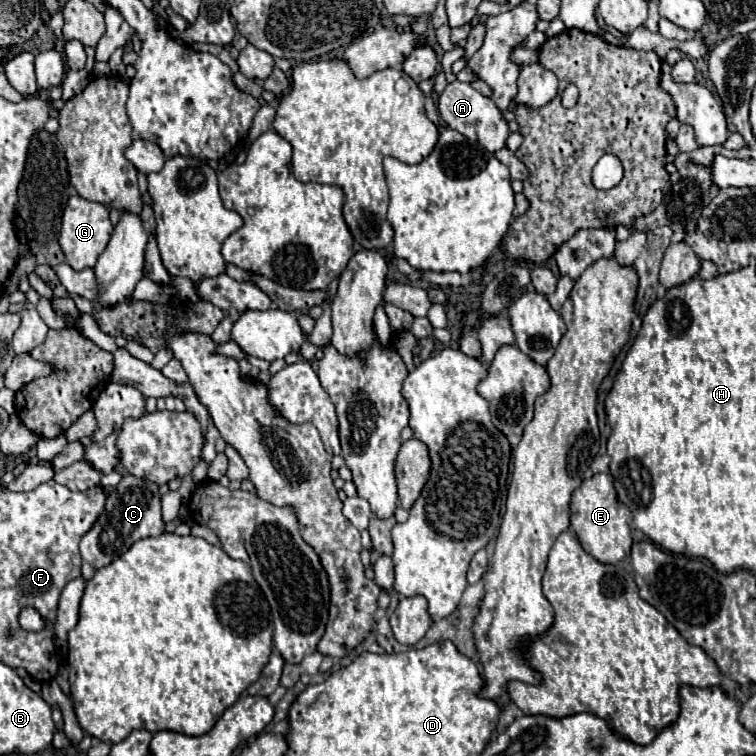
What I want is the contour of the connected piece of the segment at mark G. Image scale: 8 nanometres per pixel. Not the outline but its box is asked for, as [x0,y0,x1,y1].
[59,195,113,269]

